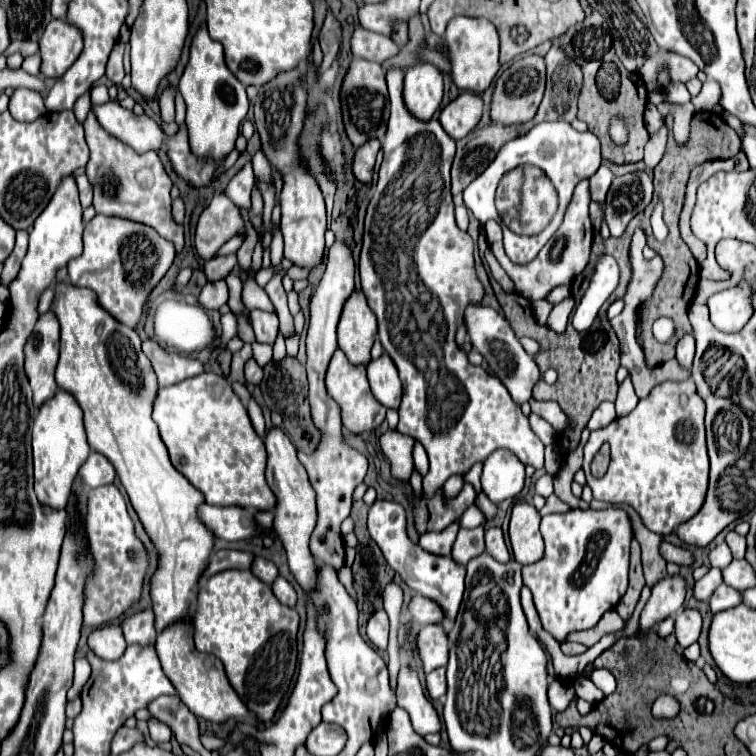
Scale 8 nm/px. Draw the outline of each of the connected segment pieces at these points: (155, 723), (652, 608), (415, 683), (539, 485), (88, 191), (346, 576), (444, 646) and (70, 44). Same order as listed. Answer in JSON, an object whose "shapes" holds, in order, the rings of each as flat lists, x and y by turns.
{"shapes":[[[149,720,148,728,150,737,157,743,170,742,172,732,168,726,158,720]],[[666,576,652,586,652,594,642,610,640,628,648,630,650,626,664,620,668,614,674,614,682,608,686,596,686,580,682,576]],[[402,664,398,672,398,682,396,682,396,696,398,696,398,706,404,708,410,714,412,728,424,736,430,732,440,732,440,718,428,700,418,674,414,668,408,664]],[[549,474,543,475,535,483,534,489,535,489,537,494,547,498,554,491,553,477]],[[80,170,78,176,76,176,76,182,78,182,78,190,80,190,80,202,82,202,82,208,88,208,92,204,92,184,88,182,86,174]],[[345,565,340,570,337,571,337,574,338,574,339,580,342,582,342,584,344,584,347,592,356,602,358,594,356,594,356,591,354,590,354,587,353,587,353,578,352,578,351,568]],[[442,624,422,626,416,634,416,652,422,660,424,674,446,666,448,662,448,638]],[[52,20,40,38,40,76,58,78,62,76,80,56,82,40,80,32,66,20]]]}

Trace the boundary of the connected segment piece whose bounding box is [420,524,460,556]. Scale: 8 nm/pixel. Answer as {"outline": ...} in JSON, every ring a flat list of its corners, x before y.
{"outline":[[454,524,452,528,446,528,446,532,428,532,424,536,420,536,420,546,432,554,438,556,448,556,452,550,452,544,456,540,458,534,458,524]]}

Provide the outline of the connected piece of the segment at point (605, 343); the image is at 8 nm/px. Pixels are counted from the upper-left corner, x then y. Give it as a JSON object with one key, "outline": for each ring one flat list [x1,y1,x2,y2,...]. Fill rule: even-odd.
{"outline":[[494,278,490,280,490,284,492,284,494,294,502,306,504,318,512,326,514,334,518,338,520,336,534,338,540,344,540,352,534,356,540,372,546,372,548,368,554,368,558,372,558,380,554,384,546,384,544,380,538,380,538,384,534,386,534,398,536,400,554,400,560,404,562,410,566,410,570,426,568,426,568,430,558,434,558,444,560,444,560,452,568,454,578,446,580,432,588,424,592,412,600,406,600,402,616,400,616,392,618,392,616,372,620,368,620,348,618,348,616,334,612,332,608,320,604,316,598,316,586,332,578,332,578,330,574,330,572,324,568,324,568,330,560,336,560,334,552,332,548,326,540,326,534,320,530,302,520,298,520,294,504,292]]}

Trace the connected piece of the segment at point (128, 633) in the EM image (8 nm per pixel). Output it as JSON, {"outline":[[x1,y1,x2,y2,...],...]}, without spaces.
{"outline":[[144,610,124,620,122,624,126,644,150,646,156,642,156,628,154,628,154,612]]}

